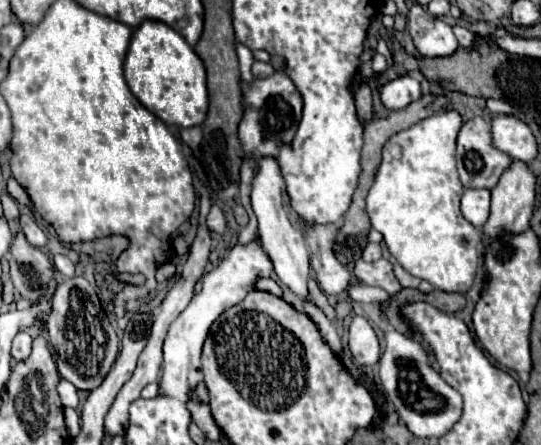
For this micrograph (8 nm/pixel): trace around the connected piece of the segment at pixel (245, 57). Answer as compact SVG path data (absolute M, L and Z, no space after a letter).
M237 44L237 56L239 56L239 64L241 64L241 80L251 82L253 80L253 74L251 74L253 54L251 54L251 50L247 50L247 46L243 46L243 44Z

